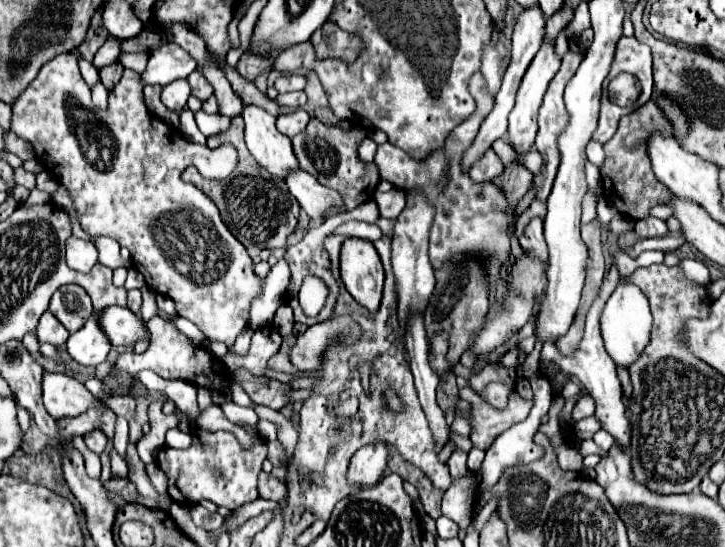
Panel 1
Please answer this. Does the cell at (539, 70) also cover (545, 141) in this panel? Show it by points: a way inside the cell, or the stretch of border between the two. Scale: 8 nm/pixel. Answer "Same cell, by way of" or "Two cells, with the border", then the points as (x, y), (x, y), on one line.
Two cells, with the border (534, 147), (536, 129), (538, 128), (539, 108), (545, 97), (548, 85), (560, 69), (562, 60)

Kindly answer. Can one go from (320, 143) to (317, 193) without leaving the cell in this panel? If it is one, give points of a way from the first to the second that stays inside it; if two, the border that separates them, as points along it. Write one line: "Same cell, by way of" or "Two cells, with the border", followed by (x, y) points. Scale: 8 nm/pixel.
Two cells, with the border (299, 168), (315, 176), (323, 186), (332, 188), (339, 193), (340, 205), (328, 209), (327, 213), (324, 213), (324, 219)

